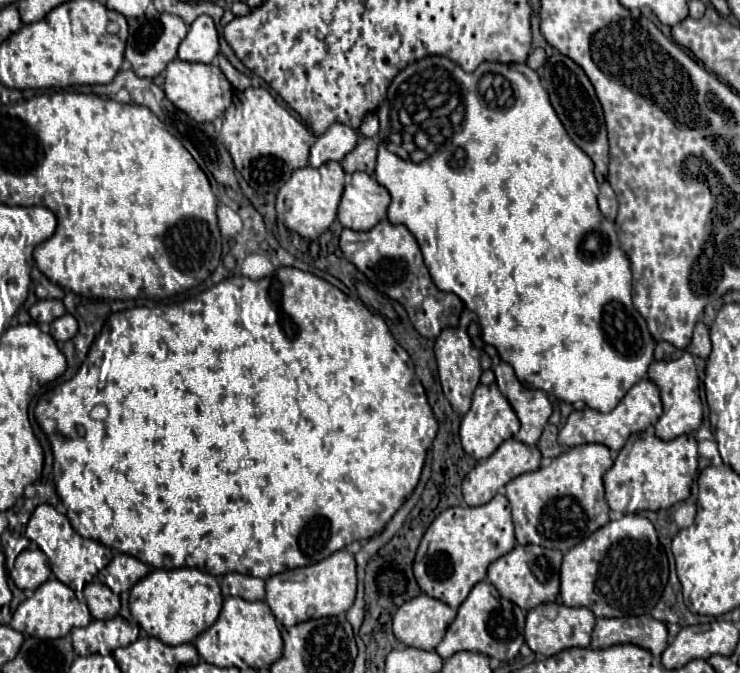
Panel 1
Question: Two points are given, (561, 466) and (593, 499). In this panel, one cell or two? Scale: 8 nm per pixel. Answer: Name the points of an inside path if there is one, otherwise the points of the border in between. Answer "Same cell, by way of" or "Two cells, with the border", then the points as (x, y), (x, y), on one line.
Same cell, by way of (576, 483), (583, 501)

